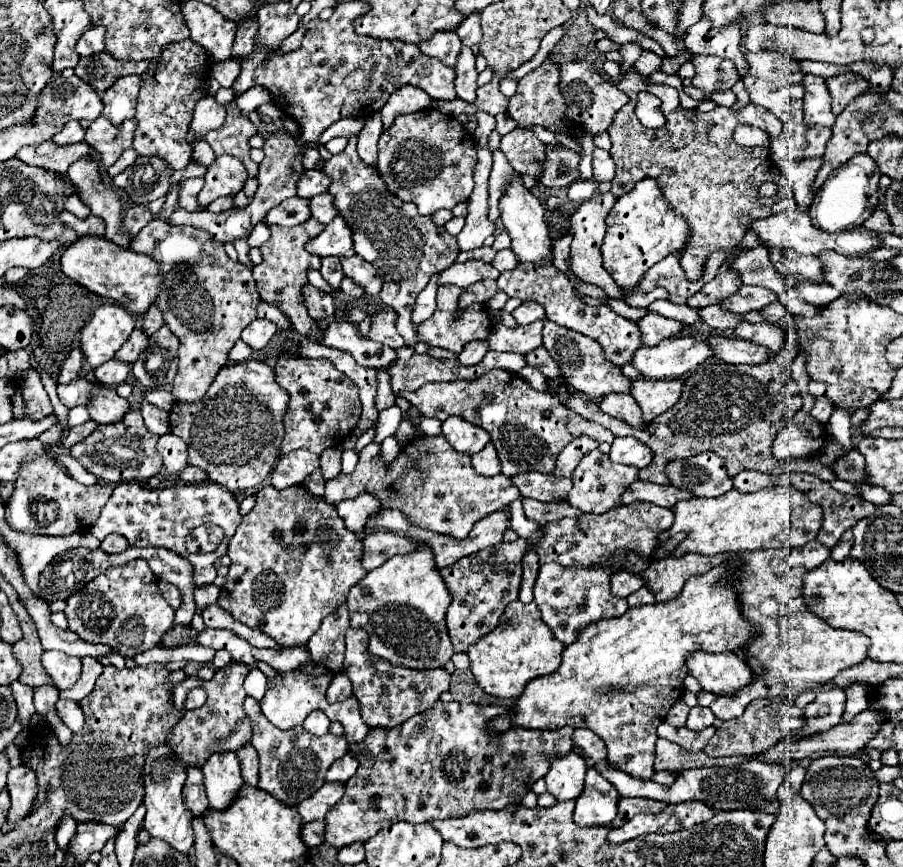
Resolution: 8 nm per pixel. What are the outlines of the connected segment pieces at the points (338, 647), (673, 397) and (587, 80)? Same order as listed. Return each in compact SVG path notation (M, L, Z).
M342 604L322 620L318 632L308 640L306 650L312 660L330 668L332 672L340 672L344 664L344 634L348 626L348 608Z
M636 378L632 384L632 398L642 408L644 420L652 422L656 416L672 408L682 394L682 380L644 380Z
M564 62L560 64L560 76L560 90L568 102L566 116L576 120L576 124L580 124L586 132L594 136L606 132L614 120L614 114L628 102L628 96L614 84L604 80L590 62Z

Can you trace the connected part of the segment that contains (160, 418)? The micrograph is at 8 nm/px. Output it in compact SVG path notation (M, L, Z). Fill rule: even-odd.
M142 402L142 416L144 416L146 426L148 426L154 434L162 436L162 434L168 432L168 412L162 412L162 410L154 408L154 406L148 404L148 402Z

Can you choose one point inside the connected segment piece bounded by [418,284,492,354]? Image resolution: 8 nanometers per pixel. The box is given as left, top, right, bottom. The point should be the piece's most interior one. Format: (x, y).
(445, 329)

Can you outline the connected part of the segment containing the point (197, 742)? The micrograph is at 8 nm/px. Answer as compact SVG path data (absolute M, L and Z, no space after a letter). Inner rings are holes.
M230 664L222 670L216 670L214 678L208 680L208 682L200 682L198 678L186 678L184 682L180 682L176 686L176 692L182 692L180 698L176 698L176 706L182 706L184 702L184 694L202 684L202 688L206 690L208 694L208 700L202 708L198 710L190 710L190 712L184 712L182 720L170 730L168 738L166 738L166 744L168 748L182 760L182 766L184 768L192 768L192 766L198 766L202 768L202 764L206 764L206 760L214 754L214 752L236 752L238 748L246 746L250 742L250 736L252 736L252 728L250 728L250 720L242 708L244 704L244 698L246 698L246 692L242 688L244 684L244 678L248 674L248 666L244 664Z

